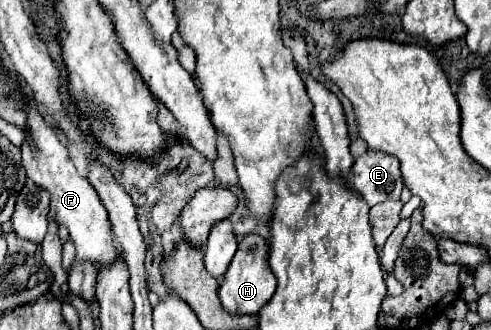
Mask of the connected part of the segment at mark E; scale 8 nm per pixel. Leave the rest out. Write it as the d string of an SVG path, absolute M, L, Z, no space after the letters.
M368 151L352 165L352 187L362 193L368 207L388 199L400 199L402 191L400 163L382 151Z

